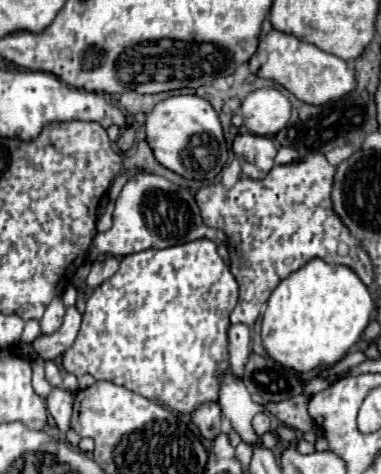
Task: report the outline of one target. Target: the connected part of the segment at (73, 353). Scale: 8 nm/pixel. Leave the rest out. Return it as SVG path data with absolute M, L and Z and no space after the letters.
M202 238L202 240L194 240L190 244L178 244L178 246L170 246L164 250L150 248L150 250L128 254L122 258L120 270L112 278L108 278L106 282L102 282L98 288L92 290L92 294L86 302L86 312L82 316L82 328L80 328L74 344L64 352L62 366L66 372L70 372L78 378L84 374L90 374L96 380L108 380L116 386L124 386L148 400L158 400L158 402L166 404L168 408L178 410L182 414L192 414L206 402L218 402L220 382L222 382L222 376L228 372L228 328L230 328L230 312L234 310L236 302L238 302L238 282L232 276L226 262L222 260L222 256L218 254L216 244L212 240Z

